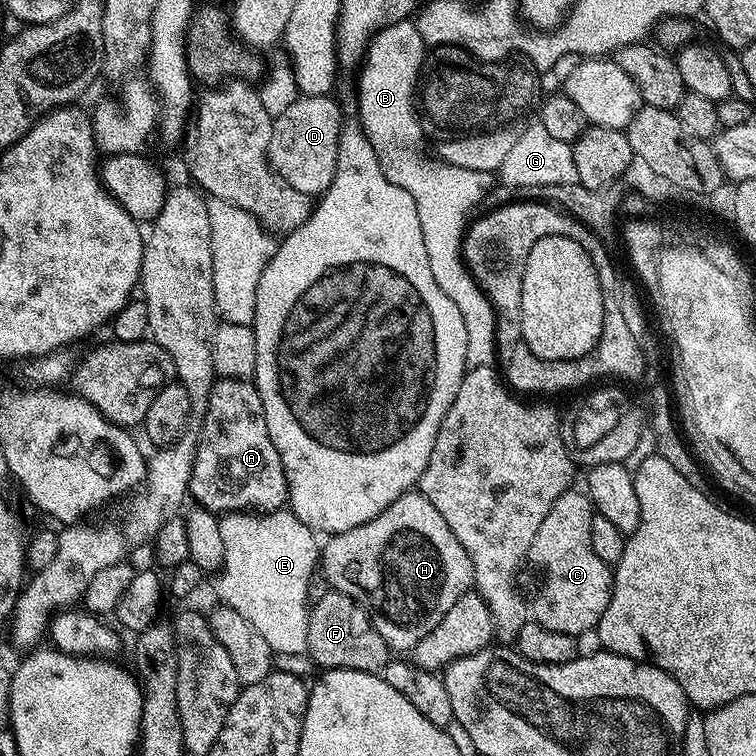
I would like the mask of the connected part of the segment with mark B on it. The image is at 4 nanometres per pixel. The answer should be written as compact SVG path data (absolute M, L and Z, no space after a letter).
M411 19L398 22L394 26L386 26L380 31L380 35L368 45L362 67L359 69L361 72L358 123L363 128L366 138L370 138L370 146L374 146L378 154L378 162L382 166L384 177L394 182L394 186L402 186L402 190L406 190L406 194L410 194L410 198L414 198L418 206L418 222L422 222L422 238L426 242L426 258L430 258L430 270L434 273L434 282L438 282L438 286L448 295L450 302L458 306L458 314L462 314L462 322L466 322L466 334L470 334L470 356L482 358L492 366L498 360L495 311L464 263L463 250L464 234L470 223L470 214L475 213L478 202L482 202L489 188L493 187L494 176L491 172L466 170L462 166L447 163L440 158L435 160L434 157L420 152L424 148L424 142L426 143L426 135L418 119L418 108L414 103L414 97L418 92L418 81L421 79L420 67L424 64L424 51L426 45Z

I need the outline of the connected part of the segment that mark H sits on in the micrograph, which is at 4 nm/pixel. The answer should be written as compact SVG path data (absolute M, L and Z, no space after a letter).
M409 490L400 496L382 514L378 514L370 522L362 526L354 526L345 532L329 535L323 541L319 567L328 579L329 585L337 592L351 593L352 588L361 588L364 592L373 592L380 596L380 604L370 608L370 619L376 633L388 643L389 649L404 654L413 648L426 634L442 622L446 610L458 602L464 593L473 587L472 563L462 550L462 542L454 538L450 526L446 526L446 518L430 506L430 502L419 490Z

